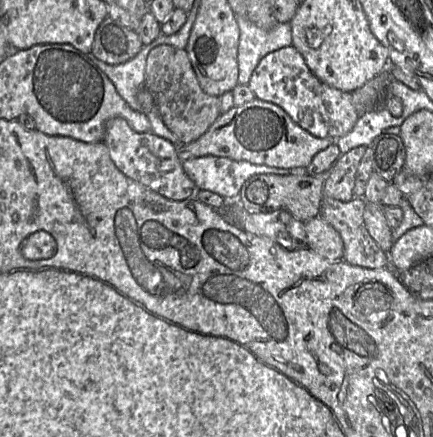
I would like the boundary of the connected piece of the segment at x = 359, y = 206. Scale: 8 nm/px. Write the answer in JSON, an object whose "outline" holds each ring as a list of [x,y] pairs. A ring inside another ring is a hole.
{"outline":[[[323,197],[319,216],[333,226],[340,234],[344,243],[343,260],[351,265],[370,269],[388,268],[390,266],[388,254],[379,247],[366,227],[364,221],[365,206],[366,200],[364,197],[353,198],[348,202]]]}

